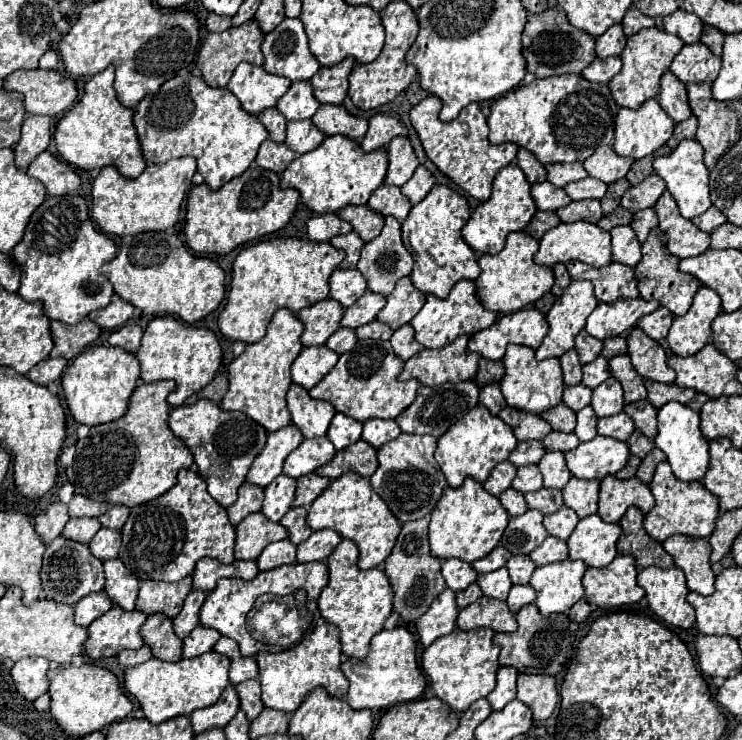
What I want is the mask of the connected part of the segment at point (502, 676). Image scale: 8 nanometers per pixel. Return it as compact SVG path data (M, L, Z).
M500 667L496 675L496 689L486 697L494 711L506 707L516 697L516 669L514 667Z

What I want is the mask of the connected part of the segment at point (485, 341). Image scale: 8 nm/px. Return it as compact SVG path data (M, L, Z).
M520 309L516 313L502 315L494 325L474 333L468 341L468 351L482 355L484 359L502 359L510 343L538 349L548 333L544 313L538 309Z

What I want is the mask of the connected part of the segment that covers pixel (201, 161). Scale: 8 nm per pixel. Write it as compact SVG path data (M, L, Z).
M188 77L182 81L168 81L160 87L158 93L146 95L134 109L134 127L142 147L146 163L166 163L178 157L194 157L196 171L204 177L204 183L210 189L220 189L230 179L242 175L250 163L256 159L260 143L268 137L266 127L250 113L240 107L240 101L228 89L212 89L200 77Z

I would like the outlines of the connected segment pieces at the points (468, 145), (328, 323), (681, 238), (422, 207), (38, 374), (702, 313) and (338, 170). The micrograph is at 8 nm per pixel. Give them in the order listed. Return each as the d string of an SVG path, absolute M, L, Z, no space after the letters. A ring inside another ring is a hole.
M426 97L410 111L410 123L416 129L422 147L428 159L456 185L460 185L466 193L470 193L478 201L486 201L492 191L492 179L498 169L506 167L514 161L518 147L514 143L506 145L490 145L488 141L488 123L476 103L470 103L460 111L460 115L450 121L442 123L438 113L442 109L442 101L438 97Z
M324 299L316 305L310 305L298 313L298 319L304 325L300 341L304 347L324 345L326 339L340 327L344 309L334 299Z
M668 191L656 201L654 211L658 215L658 229L666 235L666 247L678 259L696 257L710 247L710 235L678 213L678 205Z
M434 185L430 193L410 209L406 221L402 223L402 239L406 245L410 245L414 257L410 279L418 291L426 295L446 297L454 283L462 279L474 281L480 275L476 255L460 235L460 229L464 227L468 217L470 209L466 199L446 185Z
M44 359L44 361L40 361L34 369L30 369L30 373L26 375L32 383L38 383L38 385L50 385L52 381L56 381L60 375L62 375L62 371L64 371L64 367L68 365L68 361L66 359Z
M700 287L694 295L692 307L686 315L674 317L674 323L666 335L668 347L676 355L694 355L706 343L710 343L710 323L720 313L720 297L714 289Z
M344 135L326 137L320 147L310 153L298 155L284 171L280 179L282 189L296 189L302 203L314 213L336 213L346 205L366 205L372 191L376 191L386 177L388 157L386 151L362 153L360 143L346 139Z

